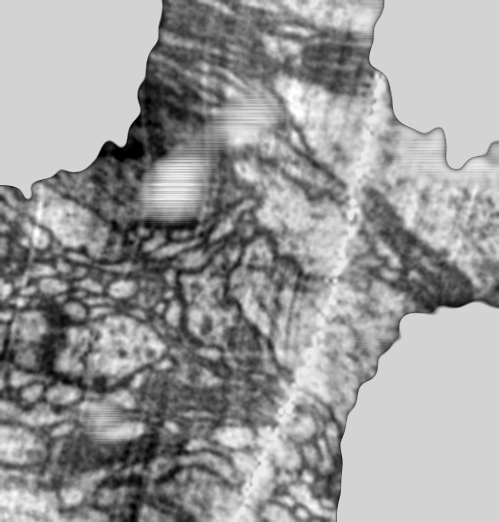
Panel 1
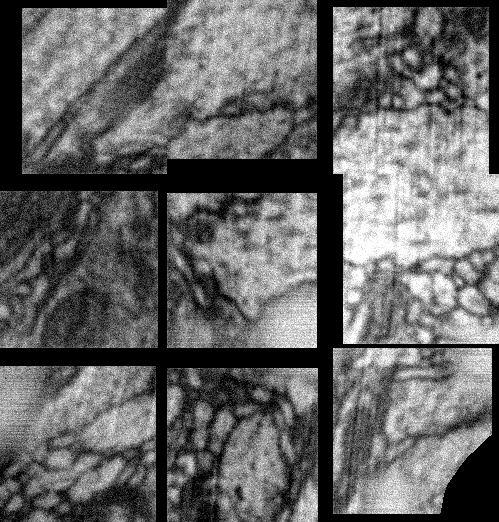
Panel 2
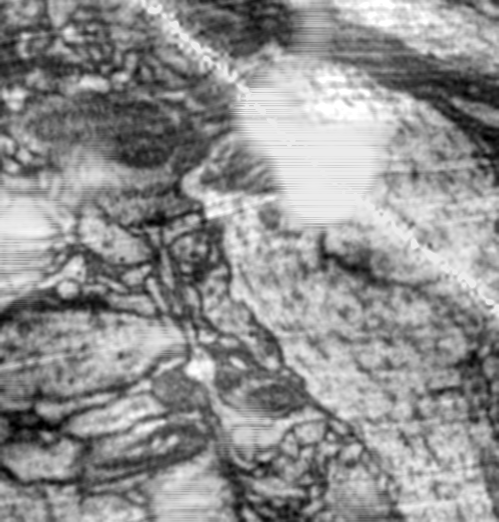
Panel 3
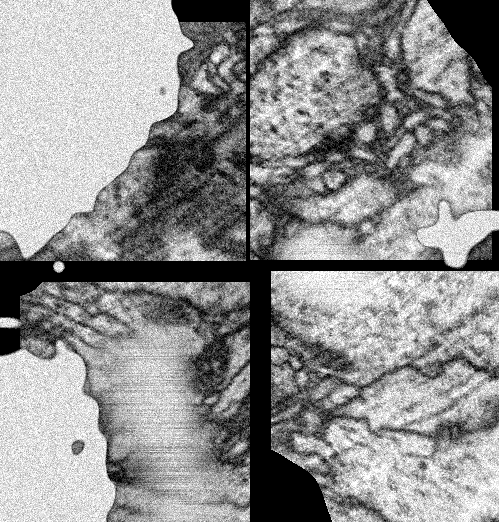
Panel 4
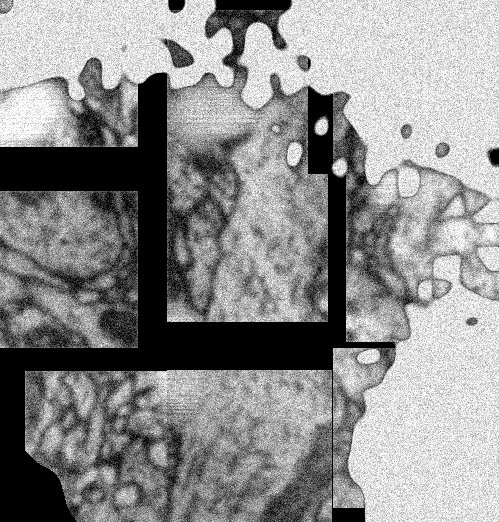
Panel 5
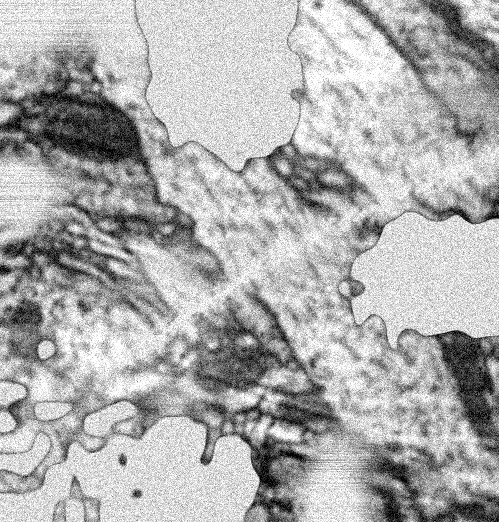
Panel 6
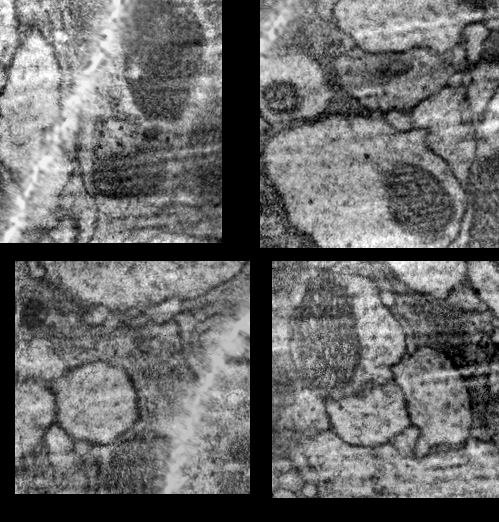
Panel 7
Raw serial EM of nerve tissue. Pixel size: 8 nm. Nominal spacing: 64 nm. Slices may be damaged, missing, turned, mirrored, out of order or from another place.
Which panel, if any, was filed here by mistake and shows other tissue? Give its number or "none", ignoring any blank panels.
7

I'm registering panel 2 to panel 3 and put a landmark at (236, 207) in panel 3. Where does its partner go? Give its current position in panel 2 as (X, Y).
(183, 263)

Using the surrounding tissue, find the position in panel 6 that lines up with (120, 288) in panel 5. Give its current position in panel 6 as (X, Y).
(198, 346)

